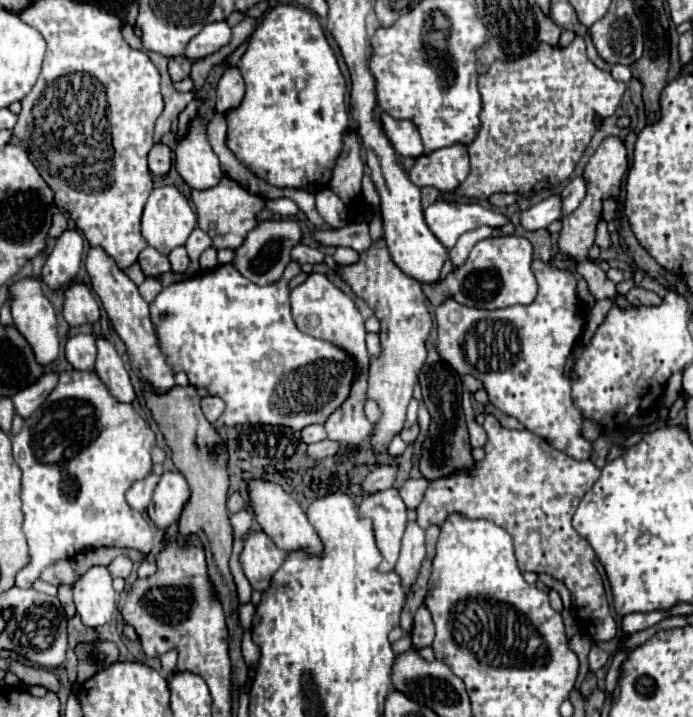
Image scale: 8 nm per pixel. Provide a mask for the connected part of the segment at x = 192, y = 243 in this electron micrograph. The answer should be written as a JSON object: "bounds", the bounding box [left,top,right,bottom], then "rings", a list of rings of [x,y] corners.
{"bounds":[185,227,211,276],"rings":[[[196,227],[185,242],[185,248],[187,248],[187,254],[191,258],[189,262],[189,268],[185,270],[185,276],[193,276],[195,272],[199,272],[199,256],[203,250],[207,250],[211,246],[211,238],[203,232],[199,227]]]}

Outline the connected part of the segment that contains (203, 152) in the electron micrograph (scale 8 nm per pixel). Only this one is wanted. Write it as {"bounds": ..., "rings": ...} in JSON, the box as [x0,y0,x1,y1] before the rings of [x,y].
{"bounds":[175,114,223,190],"rings":[[[199,114],[189,122],[187,134],[175,144],[175,168],[179,176],[197,190],[211,188],[223,178],[219,158],[207,138],[207,124]]]}

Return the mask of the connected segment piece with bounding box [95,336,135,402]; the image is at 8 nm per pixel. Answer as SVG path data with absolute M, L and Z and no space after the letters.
M103 336L95 338L95 346L97 346L97 358L95 358L95 372L97 376L105 382L105 386L109 388L109 392L121 400L121 402L133 402L135 392L129 380L129 374L115 350L115 346L105 340Z

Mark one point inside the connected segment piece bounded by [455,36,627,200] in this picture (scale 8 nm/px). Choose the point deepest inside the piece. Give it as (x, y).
(538, 113)

